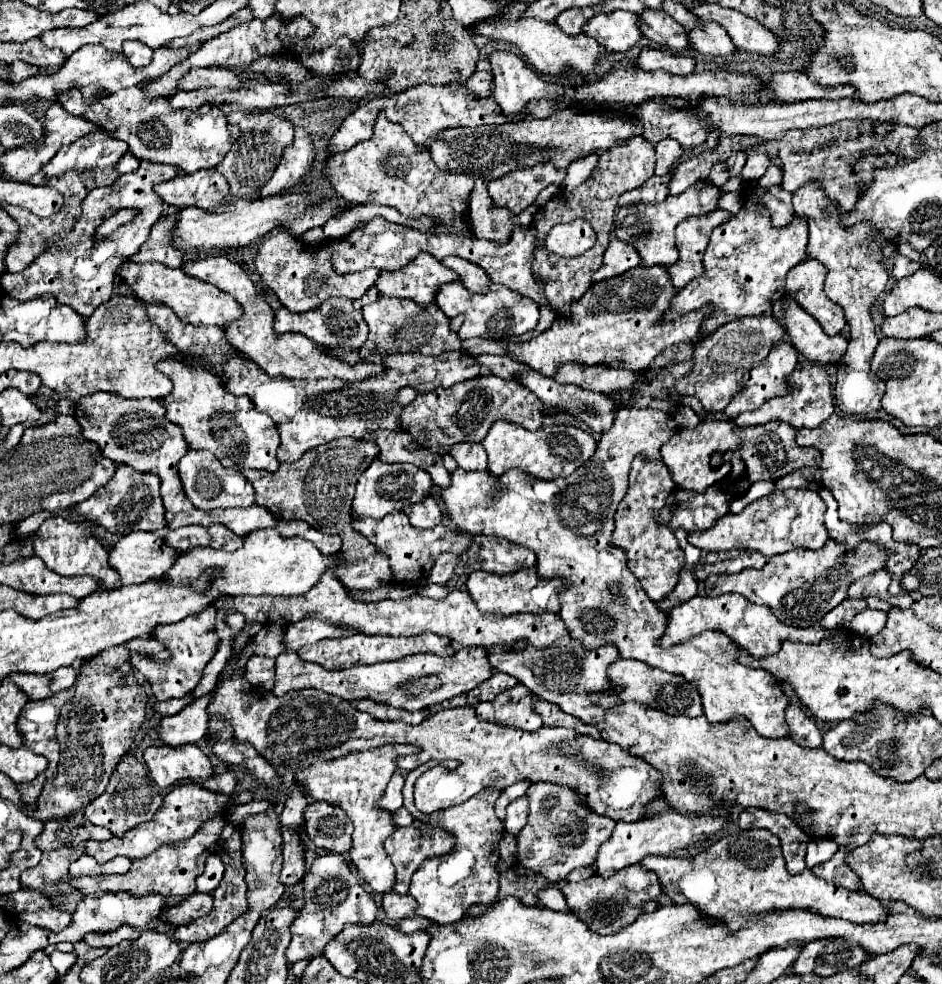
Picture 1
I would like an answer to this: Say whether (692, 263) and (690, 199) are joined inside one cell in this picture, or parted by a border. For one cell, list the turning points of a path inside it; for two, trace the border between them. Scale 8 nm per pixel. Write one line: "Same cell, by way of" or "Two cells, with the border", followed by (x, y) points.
Two cells, with the border (666, 267), (676, 263), (679, 257), (675, 242), (676, 227), (692, 217), (709, 215), (717, 211), (717, 209)

